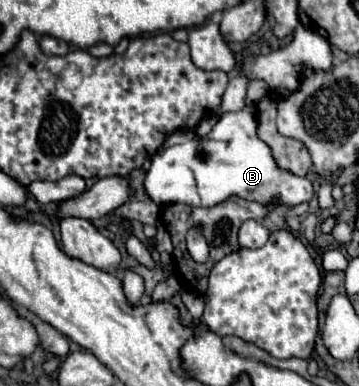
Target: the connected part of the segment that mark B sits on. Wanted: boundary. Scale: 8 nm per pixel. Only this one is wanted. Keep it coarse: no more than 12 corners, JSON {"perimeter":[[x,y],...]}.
{"perimeter":[[255,109],[209,135],[175,131],[143,187],[159,207],[231,195],[293,207],[307,177],[277,169]]}

